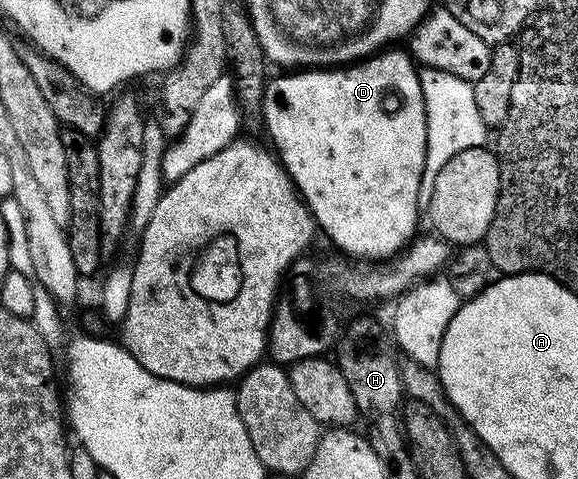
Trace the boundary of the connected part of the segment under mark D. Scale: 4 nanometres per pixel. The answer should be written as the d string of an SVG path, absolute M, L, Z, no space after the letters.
M385 49L378 51L367 59L361 59L351 65L343 67L329 67L327 69L292 69L287 73L280 73L277 79L269 78L264 88L264 106L262 120L268 135L272 138L271 146L275 154L284 165L284 170L296 185L300 198L307 203L316 220L316 226L332 238L337 252L357 261L383 261L400 254L413 239L417 238L416 222L422 219L422 200L420 186L422 173L426 161L426 137L428 136L428 122L426 121L426 105L422 97L420 72L417 64L407 50Z

